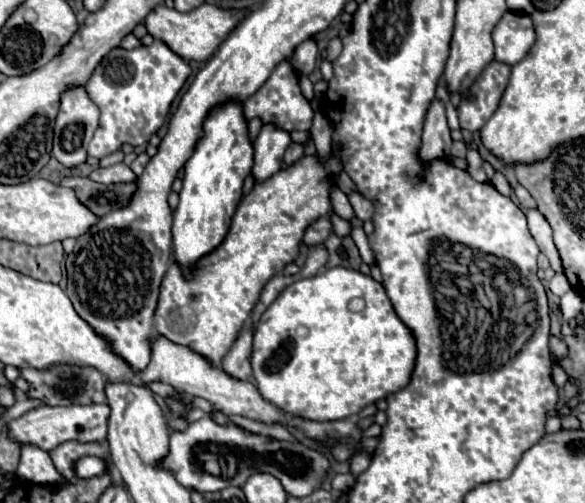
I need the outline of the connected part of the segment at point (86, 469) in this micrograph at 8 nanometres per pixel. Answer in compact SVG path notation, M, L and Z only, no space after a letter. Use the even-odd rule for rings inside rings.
M84 457L76 463L76 475L82 477L82 479L88 479L88 477L96 477L96 475L104 475L108 469L108 465L98 459L98 457Z

